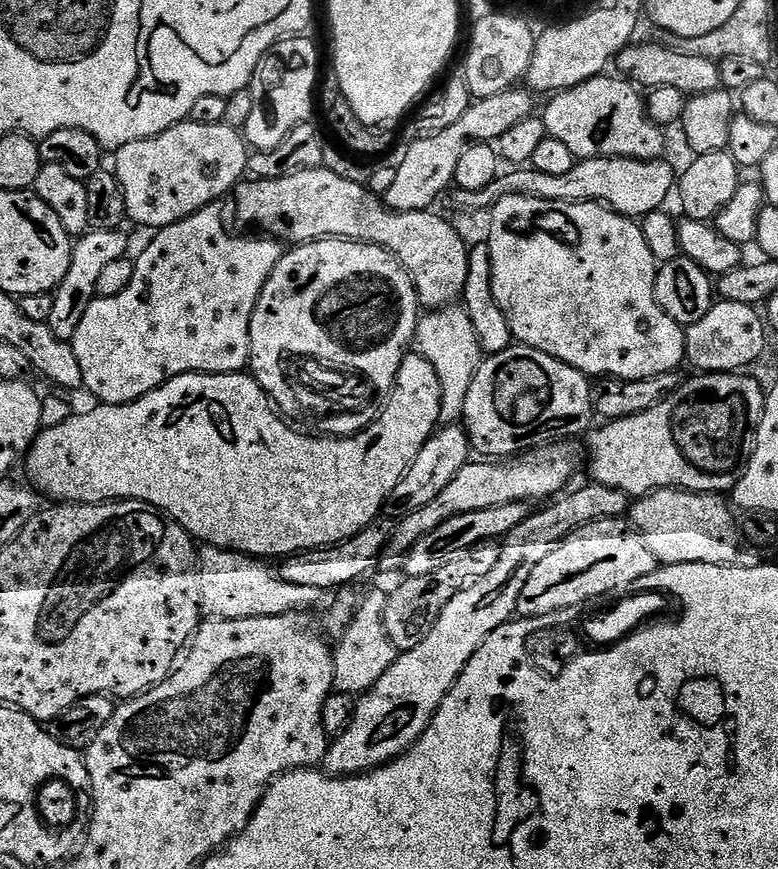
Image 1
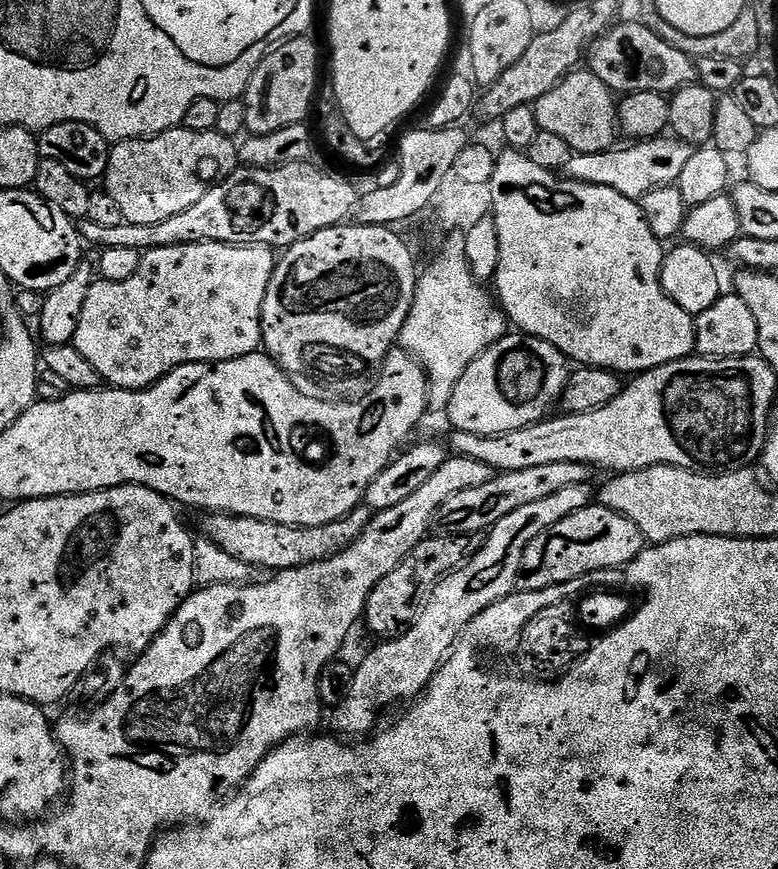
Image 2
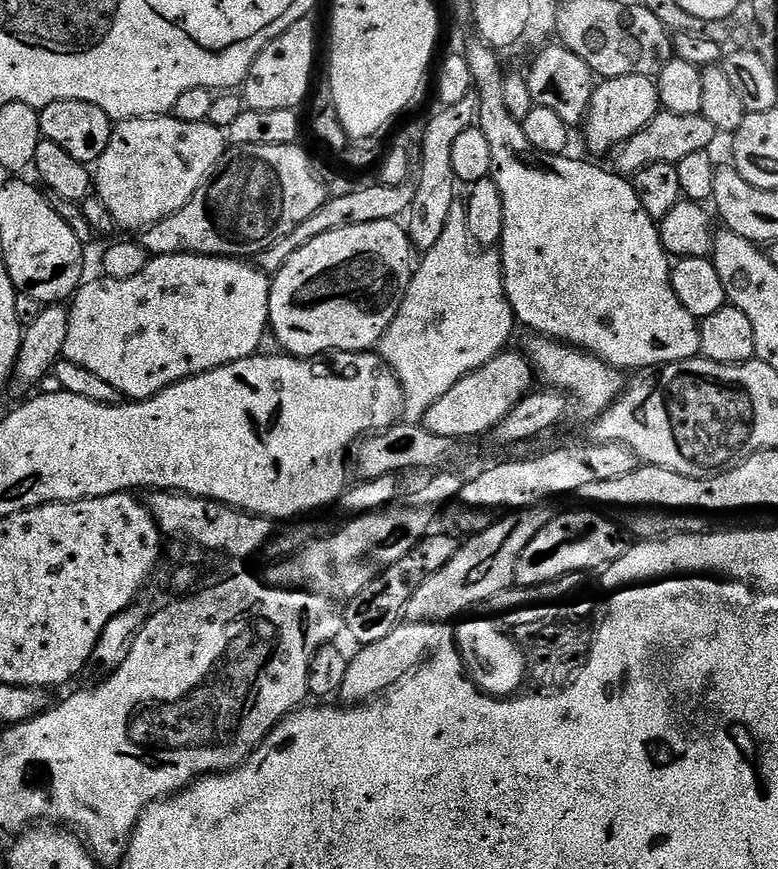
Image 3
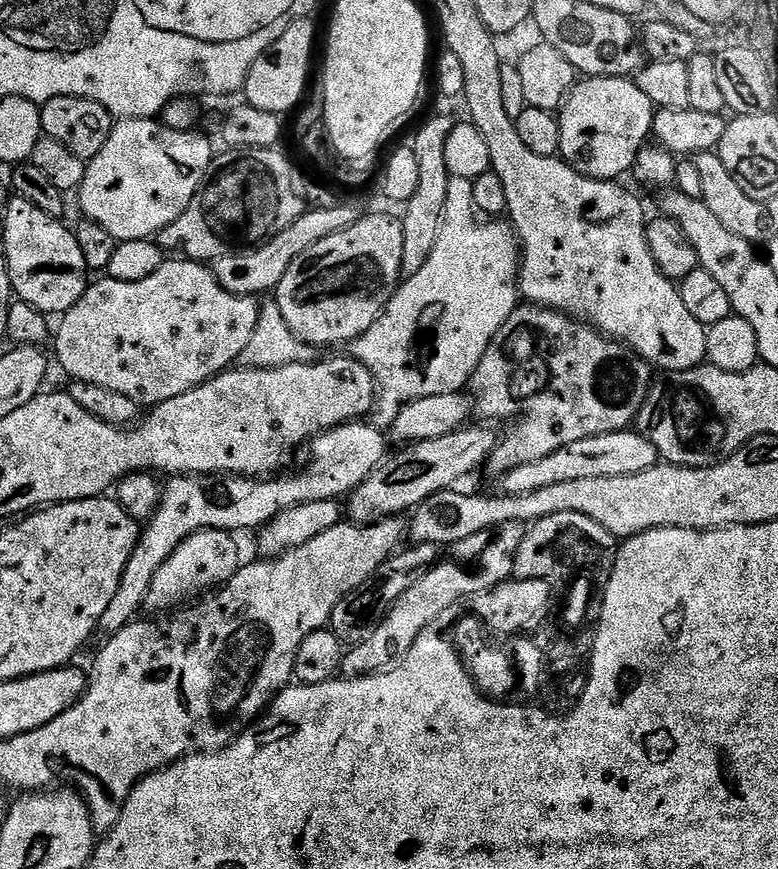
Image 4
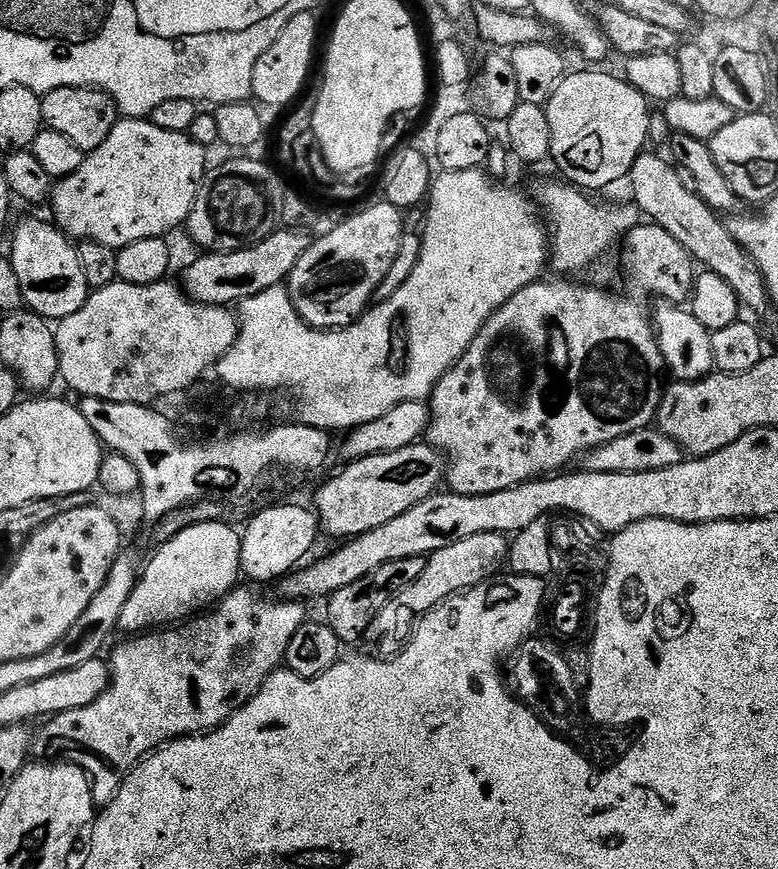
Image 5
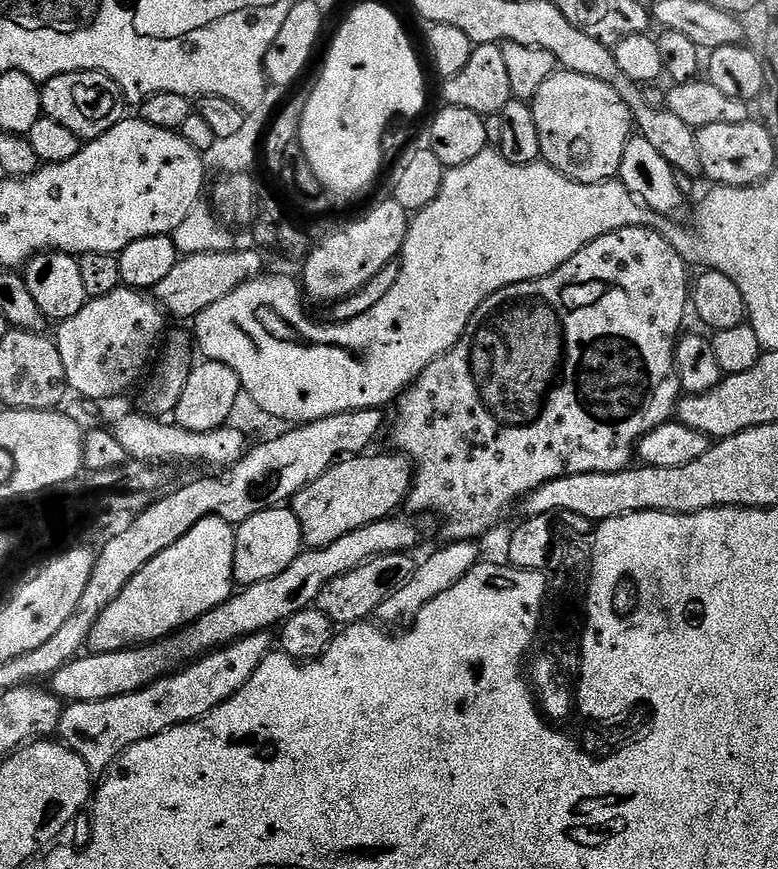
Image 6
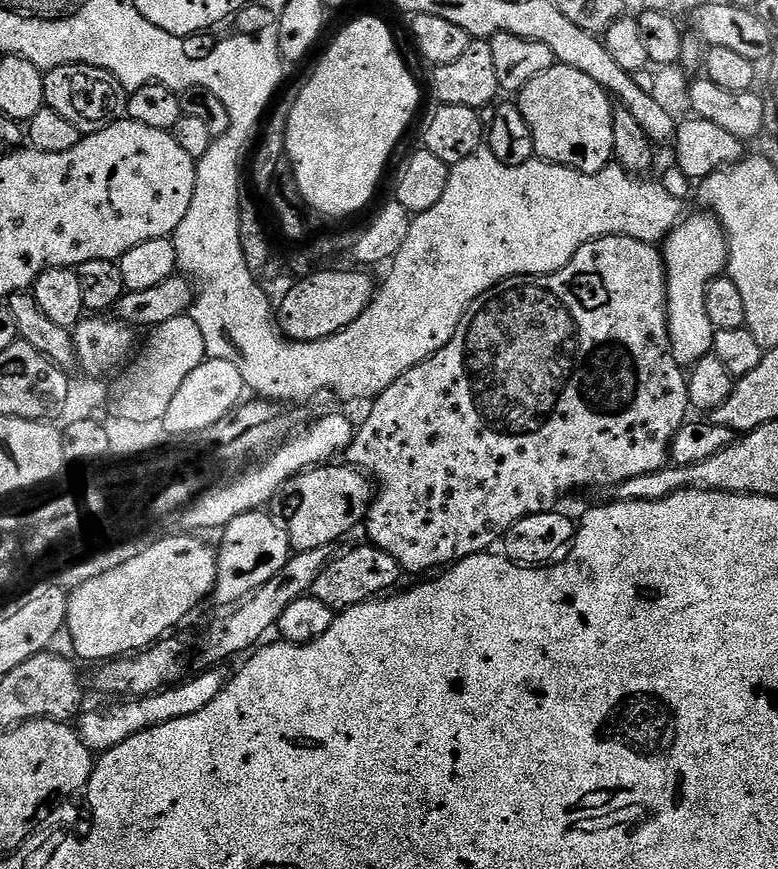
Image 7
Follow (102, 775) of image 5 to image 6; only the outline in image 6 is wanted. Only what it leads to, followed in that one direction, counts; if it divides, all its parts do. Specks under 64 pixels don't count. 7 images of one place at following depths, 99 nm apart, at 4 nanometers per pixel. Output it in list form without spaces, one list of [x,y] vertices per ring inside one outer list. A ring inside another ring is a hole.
[[[257,634],[234,644],[227,644],[225,648],[218,648],[163,676],[161,680],[154,681],[149,688],[125,696],[102,702],[69,703],[60,719],[59,743],[82,757],[93,773],[103,773],[130,746],[162,734],[162,730],[170,730],[179,724],[190,724],[193,720],[202,720],[204,715],[213,712],[235,692],[242,690],[242,686],[250,682],[254,670],[258,670],[258,666],[268,655],[268,638],[267,635]]]

